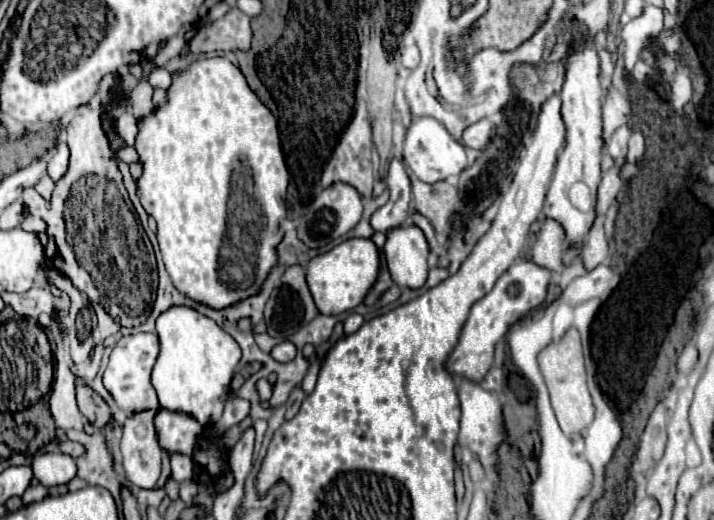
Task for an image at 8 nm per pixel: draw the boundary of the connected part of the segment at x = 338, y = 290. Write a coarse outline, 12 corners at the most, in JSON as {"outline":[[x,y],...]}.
{"outline":[[348,238],[314,256],[306,282],[320,314],[356,308],[378,248]]}

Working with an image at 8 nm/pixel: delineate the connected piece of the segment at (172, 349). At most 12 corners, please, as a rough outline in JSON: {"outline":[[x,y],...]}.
{"outline":[[190,306],[156,318],[160,406],[218,422],[236,340]]}

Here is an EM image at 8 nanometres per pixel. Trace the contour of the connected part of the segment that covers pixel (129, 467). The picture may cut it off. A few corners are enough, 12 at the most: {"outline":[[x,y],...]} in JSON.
{"outline":[[156,412],[124,420],[122,468],[130,482],[154,488],[164,450]]}

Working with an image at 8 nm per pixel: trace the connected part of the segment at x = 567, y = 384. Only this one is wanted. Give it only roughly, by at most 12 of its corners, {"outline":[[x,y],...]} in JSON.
{"outline":[[570,328],[538,354],[566,436],[594,418],[580,334]]}

